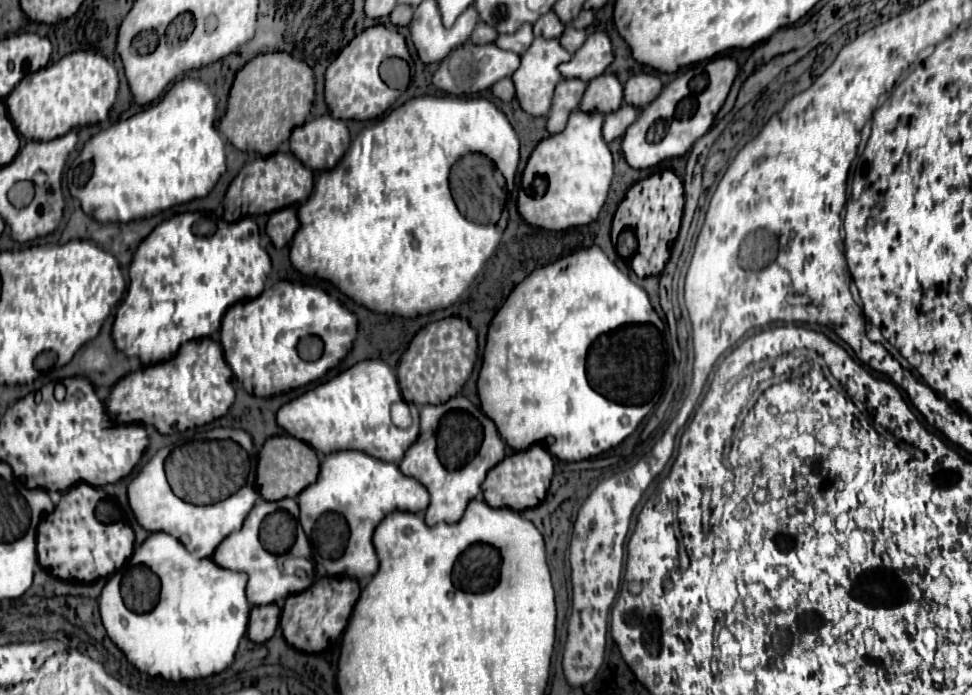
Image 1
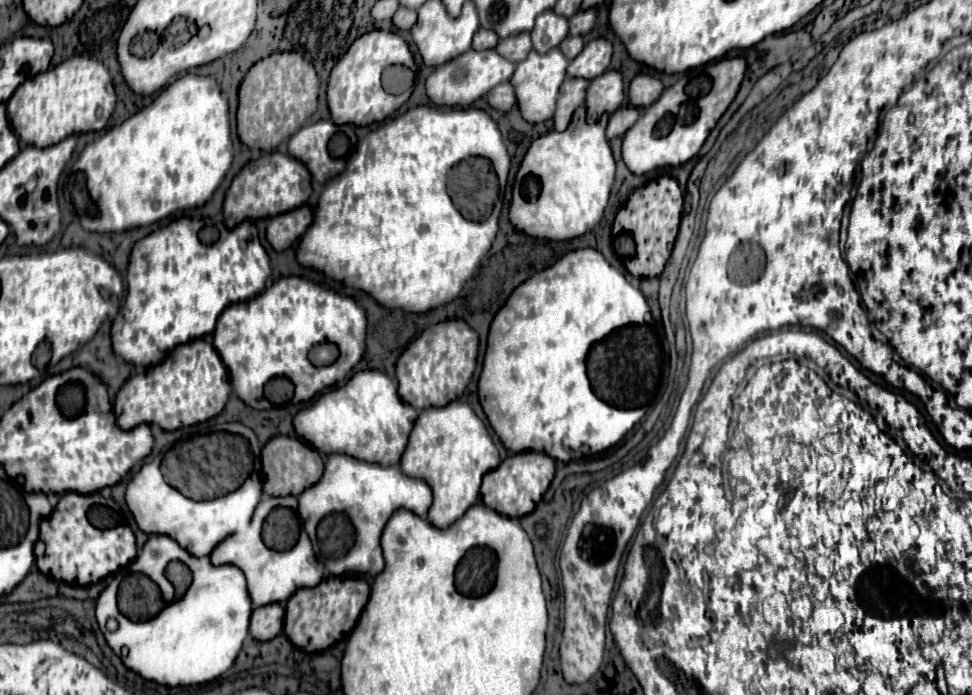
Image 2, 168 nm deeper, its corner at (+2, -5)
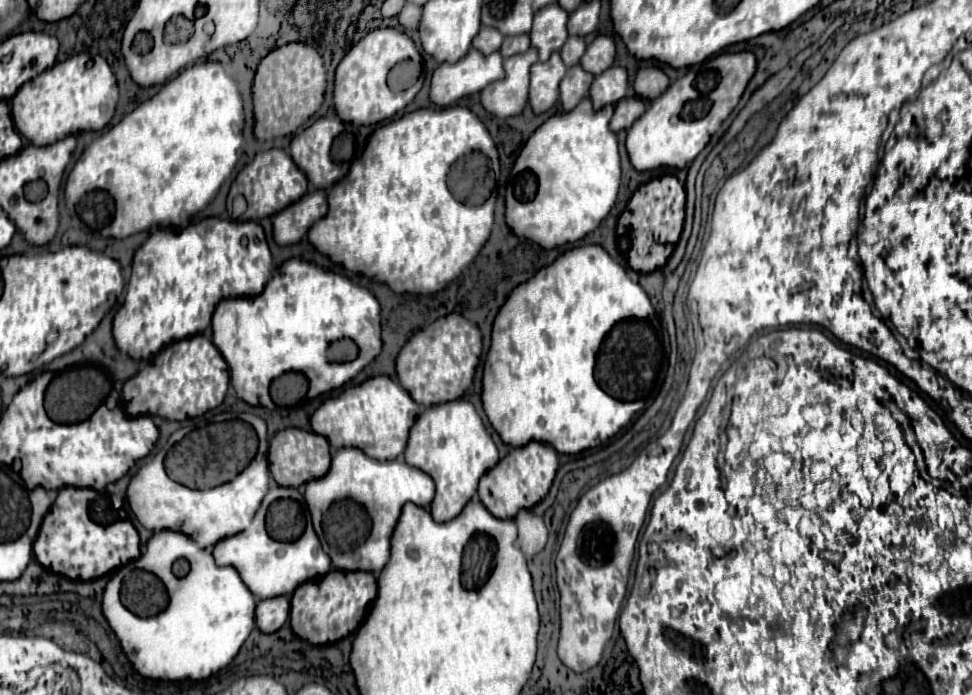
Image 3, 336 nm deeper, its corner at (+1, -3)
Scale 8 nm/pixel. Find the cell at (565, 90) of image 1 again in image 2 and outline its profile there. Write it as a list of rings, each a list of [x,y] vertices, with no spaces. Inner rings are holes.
[[[566,78],[564,84],[560,86],[558,108],[554,114],[554,128],[558,132],[566,130],[566,126],[570,124],[572,112],[584,104],[586,88],[588,88],[588,80],[580,80],[580,78]]]

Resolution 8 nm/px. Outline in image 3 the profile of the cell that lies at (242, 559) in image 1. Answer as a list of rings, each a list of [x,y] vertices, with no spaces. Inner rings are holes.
[[[273,484],[271,490],[267,492],[267,496],[263,498],[251,526],[247,530],[243,530],[241,534],[223,538],[221,542],[217,542],[217,546],[213,548],[213,558],[219,566],[233,566],[237,568],[237,572],[241,574],[245,586],[249,586],[249,590],[255,594],[255,598],[265,600],[265,598],[275,598],[275,596],[289,596],[293,594],[293,590],[307,582],[309,578],[317,578],[317,576],[325,576],[331,570],[331,562],[329,556],[321,550],[321,542],[313,530],[311,519],[309,518],[309,532],[303,532],[299,540],[295,542],[277,542],[273,538],[269,538],[267,530],[265,530],[265,514],[267,508],[273,500],[277,498],[299,498],[301,494],[299,490],[293,488],[283,488]]]

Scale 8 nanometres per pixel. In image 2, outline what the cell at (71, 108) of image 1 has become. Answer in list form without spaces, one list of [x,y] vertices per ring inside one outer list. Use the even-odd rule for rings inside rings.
[[[72,56],[56,68],[50,68],[48,72],[40,72],[40,76],[26,80],[12,94],[6,110],[10,124],[14,132],[18,132],[18,138],[22,142],[36,148],[48,148],[52,144],[58,144],[66,136],[102,130],[114,110],[114,104],[116,92],[108,68],[96,58]]]

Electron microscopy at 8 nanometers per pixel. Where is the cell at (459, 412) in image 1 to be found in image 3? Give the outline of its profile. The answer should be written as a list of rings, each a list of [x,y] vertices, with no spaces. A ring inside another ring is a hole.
[[[453,400],[431,406],[417,418],[405,448],[405,462],[433,478],[437,492],[431,502],[431,516],[435,522],[447,522],[473,498],[479,478],[499,462],[499,452],[475,406],[467,400]]]

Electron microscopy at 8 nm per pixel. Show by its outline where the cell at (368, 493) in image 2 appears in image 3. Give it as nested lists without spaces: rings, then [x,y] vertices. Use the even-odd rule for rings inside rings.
[[[357,448],[337,450],[331,458],[329,472],[323,478],[317,478],[317,480],[305,484],[305,502],[307,502],[307,508],[311,514],[313,528],[321,540],[321,546],[329,554],[331,564],[337,570],[347,570],[347,572],[349,570],[365,570],[365,572],[379,574],[389,560],[389,536],[397,524],[397,518],[401,514],[403,504],[413,502],[417,506],[427,508],[433,502],[433,496],[435,496],[433,480],[423,470],[417,470],[417,468],[407,466],[405,462],[397,462],[397,460],[379,462],[379,460],[369,458],[367,454],[363,454]],[[359,504],[365,510],[365,518],[367,518],[369,526],[359,524],[361,522]]]

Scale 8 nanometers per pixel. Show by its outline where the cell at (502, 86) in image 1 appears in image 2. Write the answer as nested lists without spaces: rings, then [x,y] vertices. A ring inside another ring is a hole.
[[[504,82],[492,88],[492,92],[488,92],[488,104],[500,112],[508,112],[516,104],[516,94],[512,84]]]

